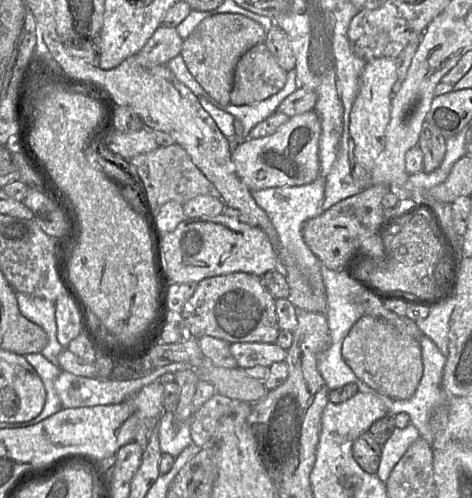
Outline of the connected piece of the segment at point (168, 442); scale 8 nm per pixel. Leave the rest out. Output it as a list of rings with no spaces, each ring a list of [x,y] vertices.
[[[164,411],[160,417],[160,450],[176,458],[186,447],[192,444],[189,422],[174,424],[174,413]]]

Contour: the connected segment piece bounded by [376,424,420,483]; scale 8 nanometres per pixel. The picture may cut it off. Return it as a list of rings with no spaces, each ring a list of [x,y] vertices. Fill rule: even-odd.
[[[412,424],[403,429],[394,429],[390,438],[382,445],[381,460],[376,473],[382,482],[388,480],[395,465],[418,438],[419,432]]]

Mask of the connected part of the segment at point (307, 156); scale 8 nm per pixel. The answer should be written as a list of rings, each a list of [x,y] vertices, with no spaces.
[[[315,111],[290,117],[272,135],[246,139],[232,151],[236,173],[251,191],[309,184],[318,177],[320,170],[320,135],[321,122]]]

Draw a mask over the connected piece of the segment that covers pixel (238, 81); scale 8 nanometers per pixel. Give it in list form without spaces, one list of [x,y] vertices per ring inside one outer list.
[[[265,42],[241,56],[234,71],[230,104],[250,105],[266,100],[285,85],[287,72],[280,67]]]

